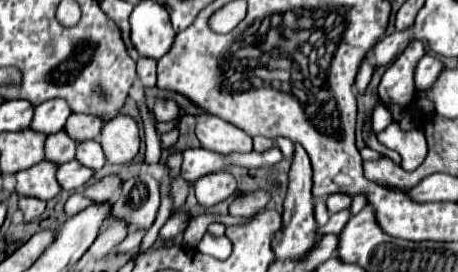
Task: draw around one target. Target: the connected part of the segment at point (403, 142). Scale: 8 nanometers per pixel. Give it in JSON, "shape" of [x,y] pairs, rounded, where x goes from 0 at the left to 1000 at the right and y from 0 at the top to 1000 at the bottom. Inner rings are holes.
{"shape":[[[858,445],[854,467],[845,467],[823,504],[841,540],[849,540],[849,548],[858,548],[858,555],[867,555],[876,570],[876,607],[880,607],[884,629],[910,621],[924,599],[928,570],[932,570],[928,496],[924,496],[924,482],[915,467],[880,482],[871,467],[871,452]]]}

